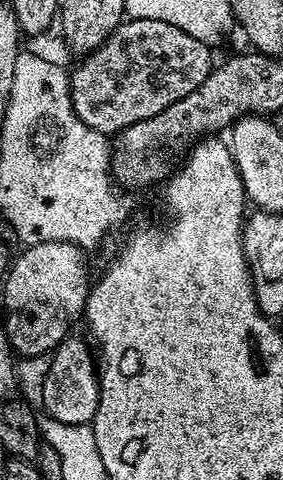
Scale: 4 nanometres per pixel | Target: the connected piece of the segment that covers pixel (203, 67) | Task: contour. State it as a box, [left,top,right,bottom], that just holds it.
[69,19,214,136]

